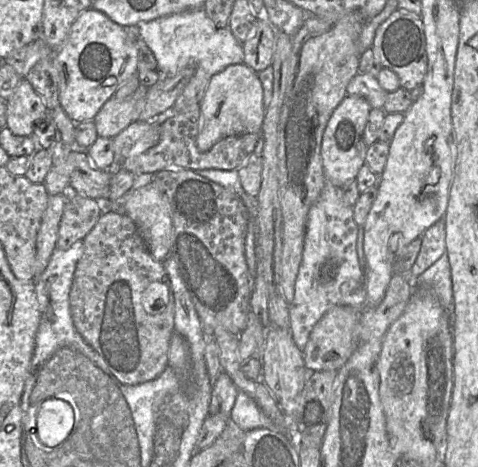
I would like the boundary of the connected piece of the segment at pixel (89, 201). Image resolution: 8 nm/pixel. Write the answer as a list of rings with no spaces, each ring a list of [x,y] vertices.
[[[71,194],[60,223],[56,247],[69,249],[77,241],[84,240],[103,214],[102,202],[82,194]]]

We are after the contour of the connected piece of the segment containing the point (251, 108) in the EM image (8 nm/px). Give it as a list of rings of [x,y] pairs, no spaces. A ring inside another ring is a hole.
[[[242,63],[230,65],[211,76],[200,102],[197,146],[201,151],[209,151],[225,137],[260,132],[266,107],[263,104],[263,87],[257,73]]]

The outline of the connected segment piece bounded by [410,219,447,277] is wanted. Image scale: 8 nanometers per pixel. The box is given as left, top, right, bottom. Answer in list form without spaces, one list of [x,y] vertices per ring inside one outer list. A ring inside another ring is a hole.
[[[444,219],[428,228],[420,238],[421,247],[410,275],[421,277],[442,256],[447,255]]]

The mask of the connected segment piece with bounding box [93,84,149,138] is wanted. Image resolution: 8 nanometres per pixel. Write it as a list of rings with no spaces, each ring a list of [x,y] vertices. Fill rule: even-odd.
[[[140,84],[128,98],[111,98],[104,103],[93,119],[100,137],[113,138],[137,119],[137,102],[146,94],[149,87]]]

